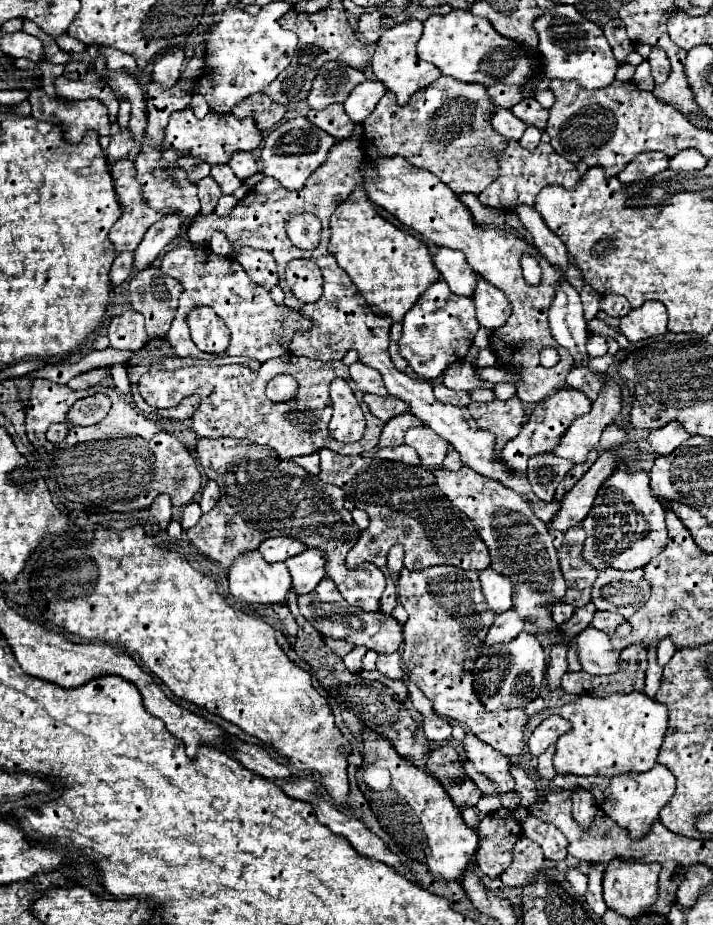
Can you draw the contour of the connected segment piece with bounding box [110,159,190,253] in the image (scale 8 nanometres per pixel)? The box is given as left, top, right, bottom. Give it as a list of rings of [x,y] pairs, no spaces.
[[[120,159],[120,163],[112,165],[110,173],[112,173],[112,181],[114,181],[114,191],[116,191],[116,195],[118,195],[118,203],[122,205],[122,215],[120,215],[120,219],[114,223],[114,227],[110,229],[110,241],[112,241],[114,249],[116,249],[116,253],[134,251],[134,249],[140,245],[140,241],[144,239],[144,233],[148,231],[148,227],[152,227],[156,221],[164,219],[166,215],[178,215],[178,217],[182,219],[182,231],[188,229],[190,219],[188,219],[186,215],[182,215],[180,211],[176,211],[176,209],[156,211],[156,209],[148,207],[148,203],[146,203],[146,199],[144,199],[144,195],[142,195],[142,193],[144,193],[144,191],[142,191],[142,185],[140,185],[138,179],[136,179],[136,167],[134,167],[134,163],[128,163],[126,159],[124,159],[124,161]]]

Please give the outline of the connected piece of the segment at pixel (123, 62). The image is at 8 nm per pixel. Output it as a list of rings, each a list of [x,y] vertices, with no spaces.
[[[100,47],[100,51],[106,55],[106,67],[108,69],[130,69],[136,77],[140,77],[136,61],[130,55],[116,51],[116,49],[110,49],[110,47]]]

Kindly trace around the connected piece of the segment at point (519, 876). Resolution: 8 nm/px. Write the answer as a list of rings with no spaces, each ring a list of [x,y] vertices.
[[[521,835],[514,847],[514,861],[500,875],[500,879],[510,887],[520,887],[526,881],[530,881],[536,873],[552,875],[552,871],[544,867],[544,861],[546,859],[544,859],[540,845]]]

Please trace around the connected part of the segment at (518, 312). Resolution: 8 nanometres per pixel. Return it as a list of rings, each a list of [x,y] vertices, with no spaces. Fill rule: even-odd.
[[[384,157],[378,159],[378,181],[372,181],[364,177],[364,185],[368,189],[368,197],[384,207],[388,213],[392,213],[402,225],[414,229],[416,233],[424,235],[424,239],[432,241],[434,245],[440,247],[450,247],[458,249],[466,255],[468,265],[482,275],[488,283],[504,291],[504,295],[512,303],[512,315],[508,323],[500,329],[496,329],[490,337],[490,347],[494,349],[498,361],[502,367],[518,367],[522,369],[520,381],[516,383],[518,387],[518,399],[524,403],[538,403],[546,399],[552,391],[560,389],[566,383],[566,375],[574,365],[571,354],[556,341],[552,339],[552,333],[548,331],[548,307],[552,303],[552,295],[556,295],[556,283],[562,279],[568,279],[572,287],[578,291],[584,311],[586,321],[596,317],[599,311],[601,295],[582,279],[582,271],[576,265],[566,267],[566,271],[560,271],[558,267],[552,267],[538,251],[534,245],[518,239],[516,235],[502,231],[502,229],[484,229],[478,227],[472,221],[472,215],[468,207],[450,191],[448,185],[444,185],[436,175],[412,167],[404,157]],[[524,253],[534,255],[542,267],[542,281],[538,285],[528,285],[522,277],[522,267],[520,267],[520,257]],[[544,347],[556,347],[560,351],[560,363],[552,369],[546,369],[538,365],[538,355]]]

